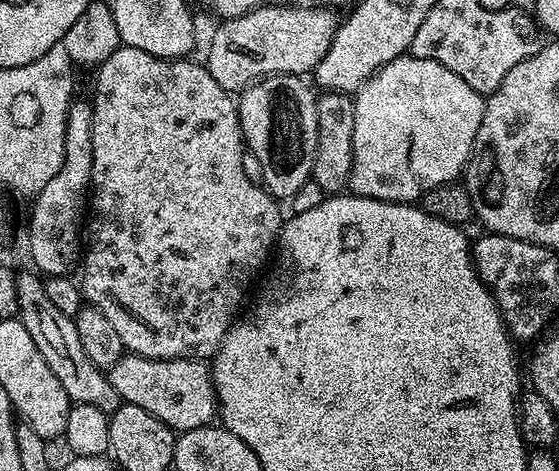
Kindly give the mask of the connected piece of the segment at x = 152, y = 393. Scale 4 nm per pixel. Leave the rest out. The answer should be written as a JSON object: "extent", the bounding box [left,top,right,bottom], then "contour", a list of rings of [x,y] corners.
{"extent":[106,353,217,433],"contour":[[[125,353],[114,366],[107,368],[106,374],[110,385],[118,389],[121,400],[130,405],[142,405],[146,413],[154,413],[166,426],[179,433],[209,426],[217,418],[216,390],[212,388],[212,377],[207,366],[199,363],[196,357],[178,359],[147,359],[141,355]]]}

